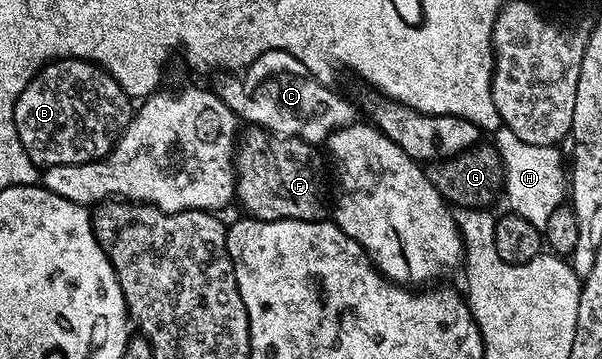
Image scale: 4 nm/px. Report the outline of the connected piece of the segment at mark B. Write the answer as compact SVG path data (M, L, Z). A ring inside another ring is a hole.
M58 59L41 67L16 99L16 132L32 162L37 165L54 163L90 163L103 159L120 138L129 118L128 95L103 67L86 59Z

